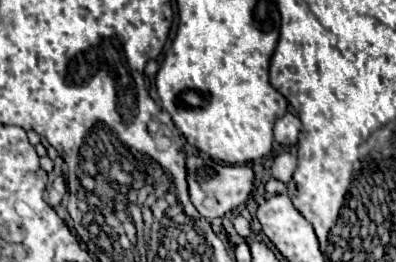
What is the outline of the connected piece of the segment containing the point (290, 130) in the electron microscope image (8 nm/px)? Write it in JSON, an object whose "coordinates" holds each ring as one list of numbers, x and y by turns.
{"coordinates":[[284,114,274,124,274,140,282,146,294,146,300,132,300,120,294,114]]}

